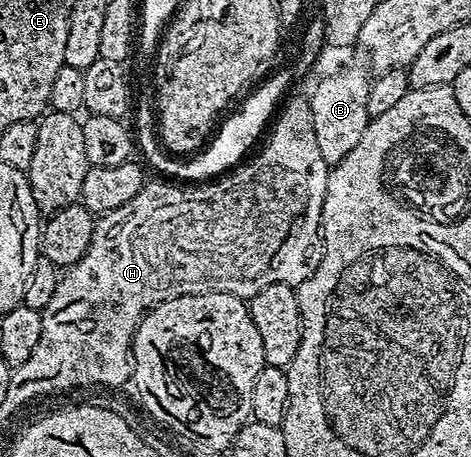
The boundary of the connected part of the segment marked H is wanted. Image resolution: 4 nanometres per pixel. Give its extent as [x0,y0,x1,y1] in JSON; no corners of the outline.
[26,102,331,392]

